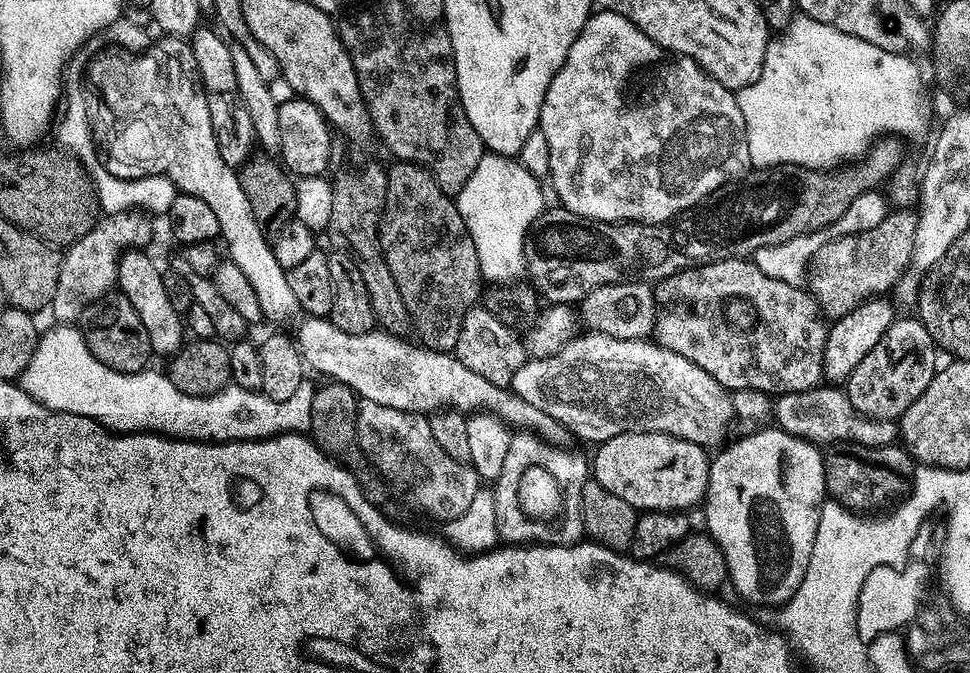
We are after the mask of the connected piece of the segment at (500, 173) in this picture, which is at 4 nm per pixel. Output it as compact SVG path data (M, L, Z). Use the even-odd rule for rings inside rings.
M486 154L478 162L478 166L474 166L474 174L466 178L462 190L454 197L462 222L474 242L474 250L478 250L480 275L487 283L489 280L492 286L512 286L517 283L515 280L519 276L525 275L524 242L536 219L546 211L544 192L540 189L540 184L541 181L528 173L515 159Z

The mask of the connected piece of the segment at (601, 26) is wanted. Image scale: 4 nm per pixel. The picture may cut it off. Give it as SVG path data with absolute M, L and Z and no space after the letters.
M599 14L591 22L584 24L578 34L574 46L570 46L570 54L566 54L566 62L554 74L550 86L546 90L546 98L542 102L538 130L546 134L546 142L550 145L550 170L548 176L552 180L552 188L556 191L559 207L567 212L585 216L591 220L610 220L613 222L639 222L641 224L664 224L672 220L680 212L704 200L718 186L735 180L745 171L749 163L748 147L744 141L744 123L742 112L738 110L736 92L722 86L708 72L694 63L690 58L677 56L658 46L638 26L626 22L615 14Z

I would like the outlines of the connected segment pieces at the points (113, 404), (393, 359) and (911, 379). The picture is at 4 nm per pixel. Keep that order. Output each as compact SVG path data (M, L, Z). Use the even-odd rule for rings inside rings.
M52 326L49 332L45 331L40 337L40 345L36 348L34 358L30 362L30 366L24 371L22 377L22 387L25 392L29 392L32 397L40 404L44 404L52 412L69 412L70 414L82 414L89 416L104 425L105 428L117 434L131 434L133 432L150 432L161 436L171 436L177 440L198 440L201 442L211 442L213 444L229 444L232 440L266 440L270 436L278 436L285 432L307 433L310 429L310 405L314 402L314 394L317 385L312 384L312 380L306 378L302 382L302 386L298 386L297 392L291 398L285 400L272 400L265 396L263 391L253 390L250 388L238 388L235 386L225 386L218 392L211 392L209 396L191 396L182 390L178 390L178 386L174 386L174 382L168 380L167 375L163 371L152 372L153 370L145 370L143 372L119 372L110 366L106 366L98 359L90 350L90 346L84 341L84 332L76 326Z
M305 315L303 319L294 331L294 339L305 365L311 371L313 368L321 372L329 381L346 385L360 400L421 414L431 414L445 406L465 414L480 409L495 413L516 430L535 430L540 434L557 431L557 422L550 414L542 414L542 410L526 402L515 390L486 382L482 374L474 374L474 370L462 366L455 355L407 344L404 338L387 330L346 334L346 330L338 330L331 319L323 316Z
M897 318L894 323L882 334L882 338L862 362L858 364L846 381L846 391L854 410L858 410L863 416L870 418L886 418L887 420L899 421L900 415L910 410L910 402L930 386L930 382L936 376L938 363L936 364L936 352L938 345L932 341L932 336L926 330L926 326L919 318L904 320Z

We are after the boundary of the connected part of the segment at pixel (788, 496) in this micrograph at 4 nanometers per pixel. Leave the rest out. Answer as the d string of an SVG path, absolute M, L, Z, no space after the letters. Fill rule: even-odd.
M760 426L757 432L744 436L741 440L733 442L729 448L721 447L717 456L711 457L708 466L708 488L704 491L702 509L704 508L704 520L706 531L712 540L722 550L728 567L728 579L731 581L736 576L760 576L760 606L783 606L788 603L794 590L798 588L802 580L802 574L806 572L806 566L810 560L810 550L814 548L814 534L818 534L818 518L820 508L826 502L826 489L824 486L824 453L817 445L811 444L808 440L798 438L789 432L783 432L775 426Z

